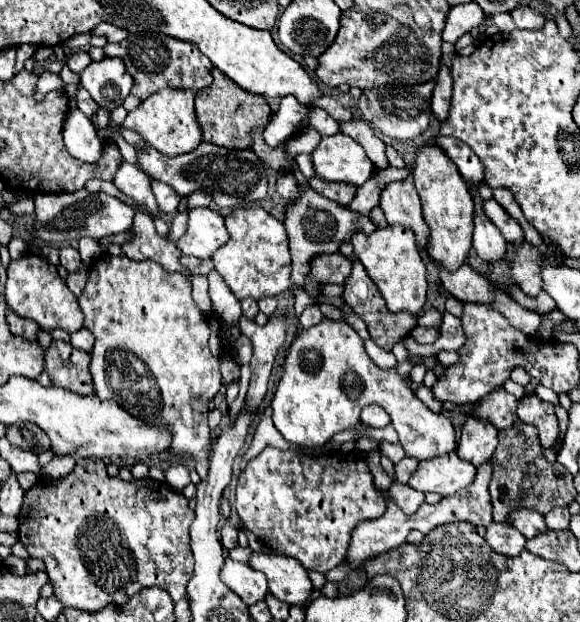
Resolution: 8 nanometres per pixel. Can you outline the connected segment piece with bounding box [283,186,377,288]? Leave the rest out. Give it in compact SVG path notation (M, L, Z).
M299 186L301 188L301 196L287 204L285 208L285 228L287 228L287 236L289 236L289 248L291 248L291 282L297 284L299 288L305 286L305 280L309 276L309 262L311 258L319 256L319 254L333 254L339 252L339 246L349 240L355 232L375 232L377 224L369 218L363 216L359 212L353 212L345 206L339 206L331 200L327 200L325 196L313 192L307 186Z

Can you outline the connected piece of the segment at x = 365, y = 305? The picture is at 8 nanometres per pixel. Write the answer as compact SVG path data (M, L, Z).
M353 260L353 272L351 272L351 276L347 278L347 282L345 282L345 294L343 294L343 298L345 298L345 302L355 310L355 314L365 320L371 338L373 338L381 348L385 348L385 350L391 350L397 340L405 338L405 336L417 326L417 320L419 320L417 316L413 316L413 314L409 314L409 312L399 312L399 314L395 314L395 312L391 312L391 310L385 306L385 300L383 300L381 292L379 292L379 290L375 288L375 284L369 280L369 276L367 276L363 264L359 264L359 260Z

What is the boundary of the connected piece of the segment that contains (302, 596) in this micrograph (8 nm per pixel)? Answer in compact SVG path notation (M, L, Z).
M251 552L247 564L255 570L261 570L267 576L269 592L291 606L301 606L313 590L307 570L295 558Z

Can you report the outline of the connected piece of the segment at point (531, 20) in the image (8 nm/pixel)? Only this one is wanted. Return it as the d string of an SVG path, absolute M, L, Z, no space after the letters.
M517 6L511 12L511 16L513 16L517 28L521 28L521 30L539 30L545 24L545 16L539 14L539 12L535 12L533 8L519 8Z

